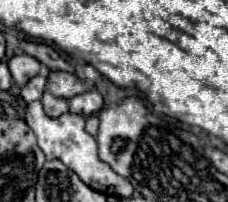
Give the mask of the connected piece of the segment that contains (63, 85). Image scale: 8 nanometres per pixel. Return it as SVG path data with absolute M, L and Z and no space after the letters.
M50 71L48 73L48 87L46 89L54 97L72 99L74 95L84 93L86 91L86 85L74 73L68 73L68 71Z

